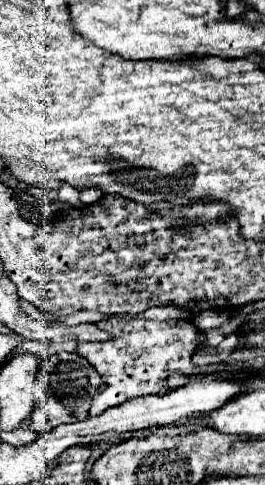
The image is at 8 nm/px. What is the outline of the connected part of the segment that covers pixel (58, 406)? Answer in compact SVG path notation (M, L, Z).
M64 352L62 360L60 360L60 356L52 356L52 358L44 360L38 368L36 378L50 390L50 396L42 404L34 406L32 416L30 416L30 420L32 420L30 428L38 434L50 432L52 428L56 428L62 422L78 422L78 420L88 418L90 402L96 396L98 386L102 384L102 378L94 370L94 366L88 360L84 360L80 354L74 354L74 352Z

